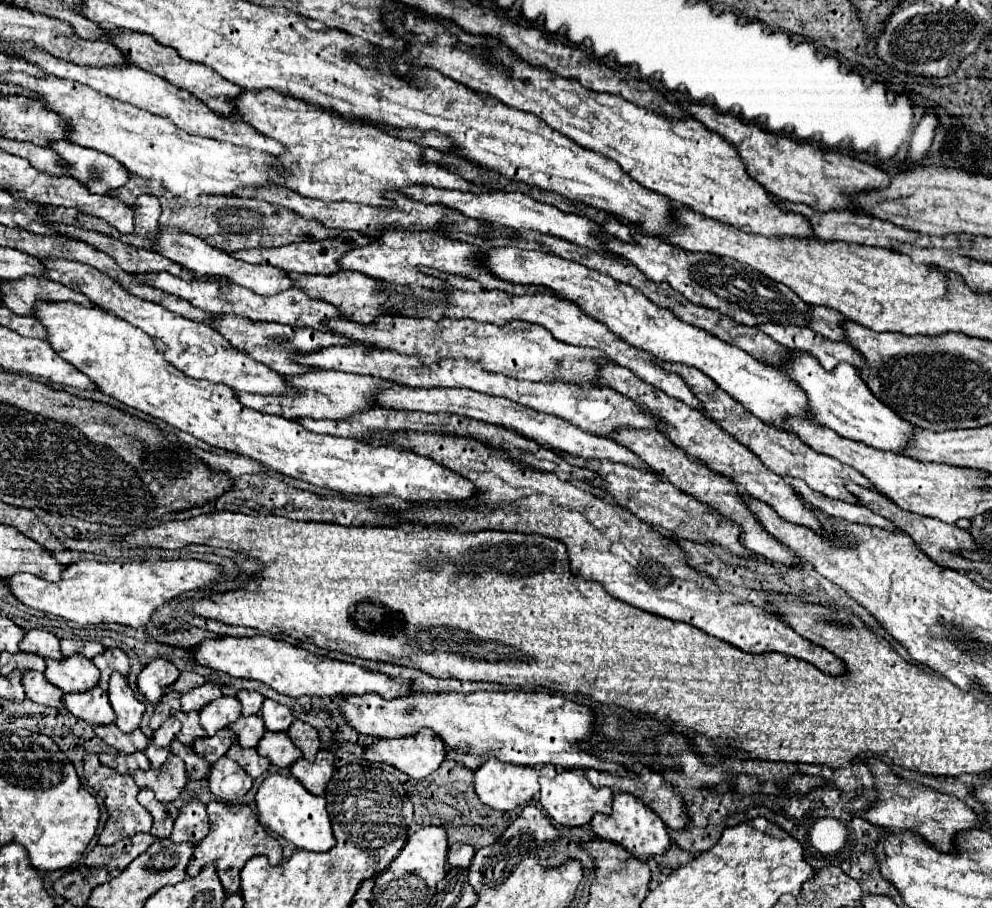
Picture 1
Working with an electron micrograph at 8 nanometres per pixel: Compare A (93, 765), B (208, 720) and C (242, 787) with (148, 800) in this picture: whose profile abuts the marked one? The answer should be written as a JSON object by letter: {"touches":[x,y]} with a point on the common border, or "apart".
{"A":{"touches":[145,809]},"B":"apart","C":"apart"}

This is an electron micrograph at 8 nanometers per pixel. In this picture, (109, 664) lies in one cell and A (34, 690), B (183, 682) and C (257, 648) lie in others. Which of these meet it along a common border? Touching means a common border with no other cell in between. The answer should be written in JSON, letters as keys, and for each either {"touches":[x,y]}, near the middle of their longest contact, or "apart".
{"A":"apart","B":"apart","C":"apart"}

